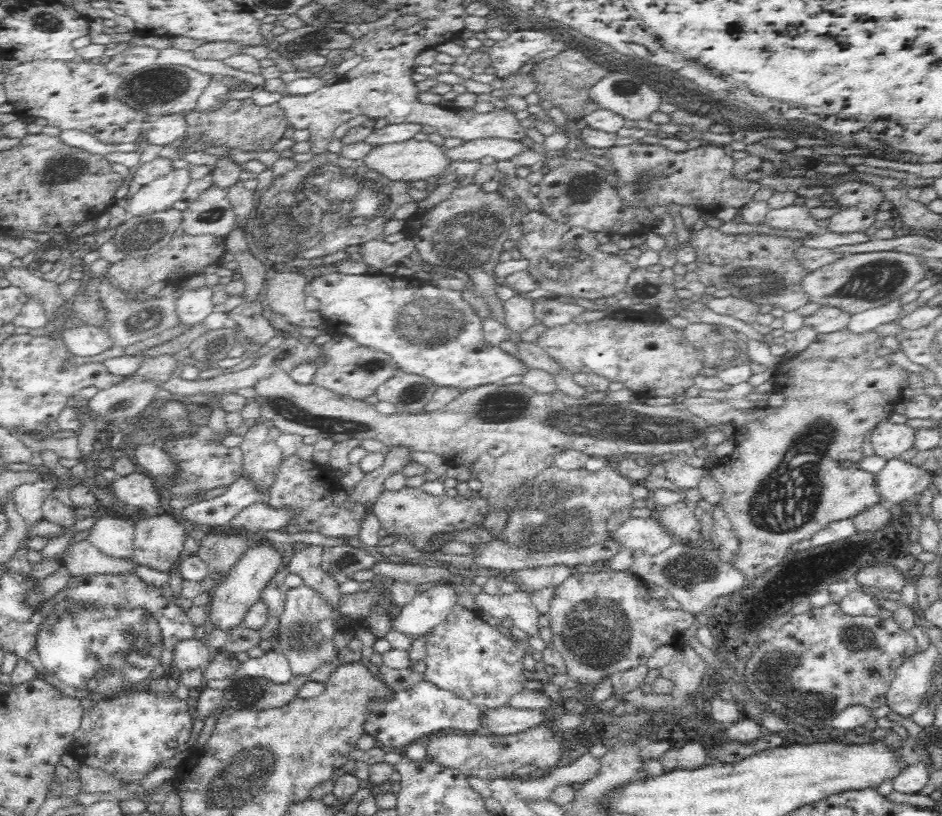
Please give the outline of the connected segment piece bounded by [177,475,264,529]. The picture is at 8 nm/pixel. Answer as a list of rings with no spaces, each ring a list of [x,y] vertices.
[[[243,475],[228,486],[226,492],[208,500],[200,500],[177,513],[192,524],[224,529],[239,512],[251,504],[260,502],[264,494],[255,489],[255,484]]]

